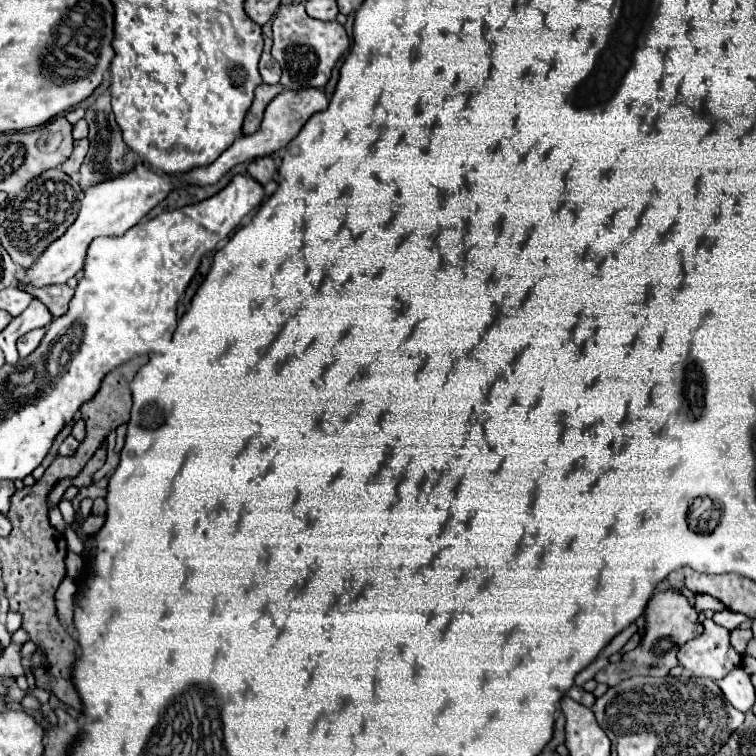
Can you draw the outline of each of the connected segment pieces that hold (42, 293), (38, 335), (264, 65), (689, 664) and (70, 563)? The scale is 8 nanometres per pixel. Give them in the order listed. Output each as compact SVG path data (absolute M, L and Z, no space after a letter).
M66 284L60 286L44 286L44 288L28 288L30 294L34 294L50 312L54 318L62 316L68 310L68 302L74 296L74 290Z
M38 328L38 330L32 330L32 332L28 332L26 336L22 336L22 338L18 340L20 358L26 358L28 354L32 354L32 352L38 348L38 344L40 344L40 340L42 340L44 334L46 334L46 328Z
M262 54L262 60L260 60L260 76L266 84L280 84L280 76L282 76L282 70L280 70L280 64L272 58L272 54Z
M704 620L704 634L680 646L678 660L694 676L710 678L714 682L742 666L742 654L732 648L728 630L714 620Z
M68 552L68 556L66 556L66 574L70 578L76 578L80 574L80 570L82 570L82 558L78 554Z

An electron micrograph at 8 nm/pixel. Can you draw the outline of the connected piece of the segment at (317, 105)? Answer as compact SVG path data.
M304 88L304 90L284 90L282 94L278 94L266 108L264 112L264 120L262 120L262 126L256 134L252 136L240 136L226 152L222 152L210 166L202 166L202 168L196 168L188 174L184 174L184 182L190 182L190 184L200 184L200 186L206 186L206 184L216 184L230 168L234 168L236 164L240 162L246 162L246 160L254 160L254 158L260 158L260 156L270 156L274 152L278 152L280 148L286 148L290 140L294 140L294 136L298 136L300 128L306 124L306 120L324 110L328 106L328 96L322 88Z

